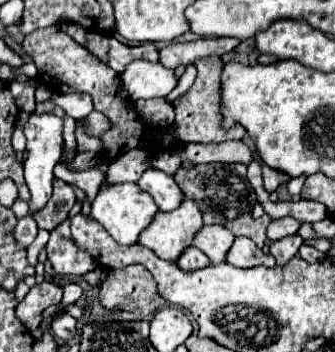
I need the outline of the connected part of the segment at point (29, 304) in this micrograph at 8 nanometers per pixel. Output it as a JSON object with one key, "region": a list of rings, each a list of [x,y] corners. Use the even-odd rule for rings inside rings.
{"region":[[[43,281],[43,283],[31,287],[27,297],[23,301],[19,301],[17,317],[29,331],[35,331],[43,319],[41,317],[43,311],[51,305],[57,305],[59,301],[61,301],[61,287],[51,281]]]}

